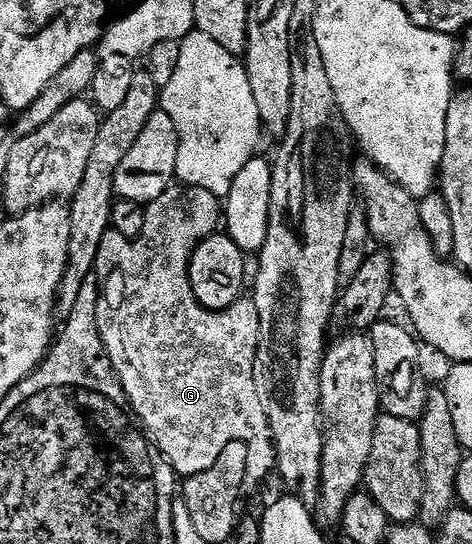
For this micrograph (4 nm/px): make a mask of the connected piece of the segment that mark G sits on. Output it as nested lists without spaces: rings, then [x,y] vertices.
[[[172,184],[163,194],[156,196],[156,200],[152,200],[146,206],[144,232],[142,235],[139,238],[132,239],[111,228],[104,236],[104,240],[100,240],[100,252],[96,256],[96,264],[94,265],[96,277],[100,283],[96,320],[98,321],[98,331],[102,337],[106,354],[110,358],[112,368],[117,372],[118,378],[122,382],[122,387],[128,396],[130,406],[134,409],[134,418],[141,423],[145,433],[152,439],[153,445],[162,453],[163,458],[170,463],[175,475],[181,476],[183,479],[196,476],[200,472],[208,472],[208,468],[212,468],[212,464],[216,464],[216,460],[220,460],[220,452],[224,452],[224,448],[228,448],[228,444],[236,444],[237,442],[253,443],[253,438],[258,438],[261,434],[265,435],[268,430],[266,409],[262,403],[262,394],[258,390],[256,377],[258,333],[260,332],[256,304],[252,300],[247,301],[246,310],[238,310],[239,308],[205,310],[196,300],[190,283],[190,261],[194,255],[195,248],[203,240],[214,235],[219,229],[223,218],[224,206],[215,194],[204,192],[204,188]]]

